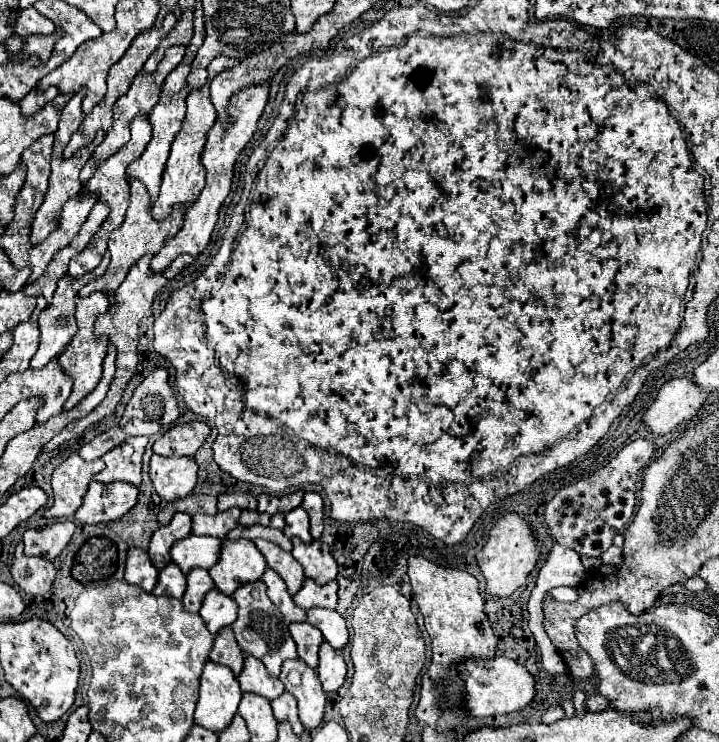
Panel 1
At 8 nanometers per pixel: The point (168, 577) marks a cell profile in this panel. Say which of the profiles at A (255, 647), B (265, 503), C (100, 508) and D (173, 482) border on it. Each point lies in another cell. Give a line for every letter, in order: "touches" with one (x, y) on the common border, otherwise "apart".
A: apart
B: apart
C: apart
D: apart

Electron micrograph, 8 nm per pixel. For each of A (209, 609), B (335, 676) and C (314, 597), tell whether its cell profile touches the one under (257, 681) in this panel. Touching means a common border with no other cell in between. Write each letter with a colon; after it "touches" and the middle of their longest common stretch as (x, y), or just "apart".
A: apart
B: apart
C: apart

